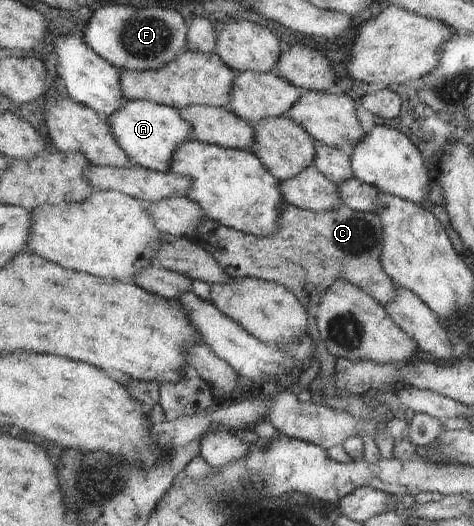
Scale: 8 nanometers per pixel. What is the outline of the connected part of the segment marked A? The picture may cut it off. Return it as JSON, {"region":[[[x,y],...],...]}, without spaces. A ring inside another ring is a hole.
{"region":[[[146,99],[126,100],[119,111],[107,119],[115,139],[133,162],[153,171],[170,172],[175,150],[180,143],[186,143],[192,137],[188,121],[184,120],[176,107]]]}

